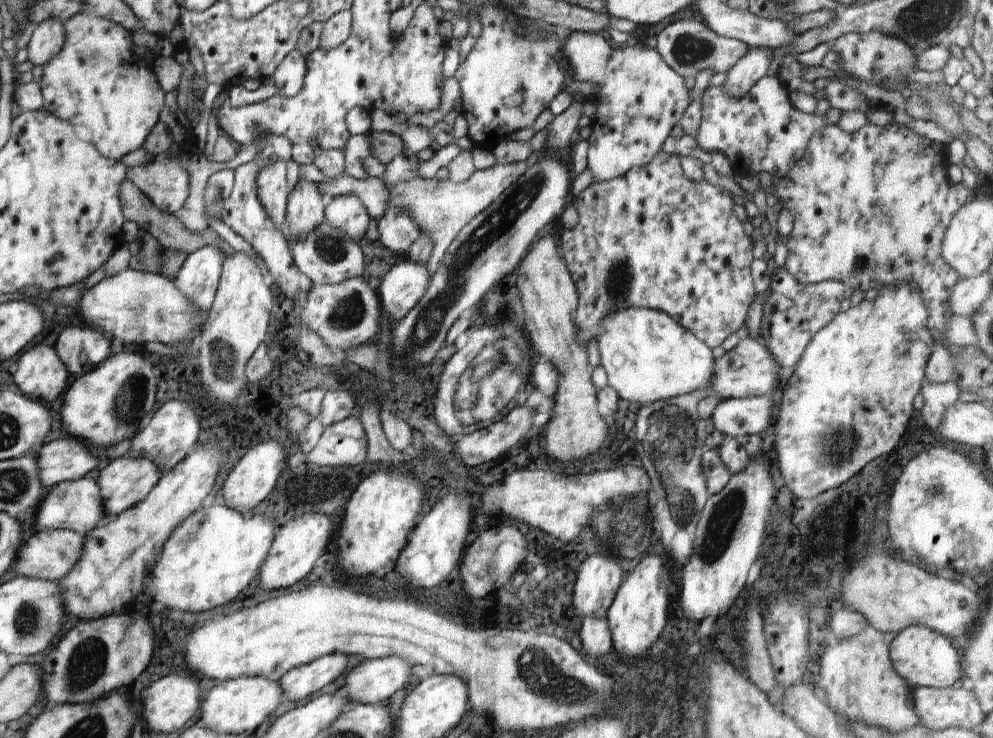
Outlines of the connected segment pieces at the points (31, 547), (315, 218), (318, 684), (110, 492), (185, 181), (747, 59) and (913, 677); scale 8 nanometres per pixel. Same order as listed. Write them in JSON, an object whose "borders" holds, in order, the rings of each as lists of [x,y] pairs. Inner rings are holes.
{"borders":[[[[72,530],[36,531],[20,546],[20,560],[16,560],[14,572],[16,575],[28,576],[28,578],[60,581],[66,578],[68,572],[80,562],[84,554],[84,537]]],[[[299,180],[287,202],[286,220],[292,240],[302,242],[308,232],[325,223],[325,205],[316,182]]],[[[334,652],[310,662],[294,667],[280,678],[280,690],[284,700],[302,702],[324,686],[335,682],[349,664],[348,654]]],[[[124,455],[106,462],[106,468],[98,476],[98,485],[104,496],[104,506],[106,506],[104,512],[107,519],[115,518],[146,499],[155,490],[161,476],[162,472],[159,472],[158,466],[150,458],[130,458]]],[[[178,142],[175,148],[168,148],[158,155],[158,158],[151,158],[147,164],[129,168],[127,179],[152,202],[156,209],[174,215],[184,206],[190,194],[190,178],[186,168],[180,166]]],[[[748,46],[746,54],[726,74],[722,89],[732,98],[746,96],[758,80],[767,76],[771,62],[770,49]]],[[[914,625],[904,628],[892,640],[889,654],[896,673],[912,687],[950,688],[959,685],[960,678],[963,676],[960,658],[956,648],[952,645],[952,640],[924,626]]]]}

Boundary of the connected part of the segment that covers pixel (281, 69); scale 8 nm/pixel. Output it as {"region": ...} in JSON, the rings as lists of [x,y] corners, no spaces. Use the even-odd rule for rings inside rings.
{"region":[[[294,49],[280,62],[278,69],[272,74],[270,82],[276,84],[276,95],[292,98],[304,84],[304,76],[308,70],[306,56]]]}

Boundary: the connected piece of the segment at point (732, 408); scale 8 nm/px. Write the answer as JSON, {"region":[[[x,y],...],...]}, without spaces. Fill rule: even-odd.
{"region":[[[768,396],[728,398],[714,408],[712,426],[726,438],[745,441],[754,434],[769,438],[772,407]]]}

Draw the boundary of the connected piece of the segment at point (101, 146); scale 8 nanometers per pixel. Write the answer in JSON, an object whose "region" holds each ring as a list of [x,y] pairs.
{"region":[[[82,12],[66,19],[64,29],[67,43],[63,51],[43,67],[39,83],[44,96],[43,108],[72,126],[90,128],[91,142],[99,152],[120,161],[122,156],[147,142],[165,107],[165,93],[146,66],[138,64],[138,60],[128,62],[128,54],[118,50],[124,48],[132,36],[124,26]]]}

